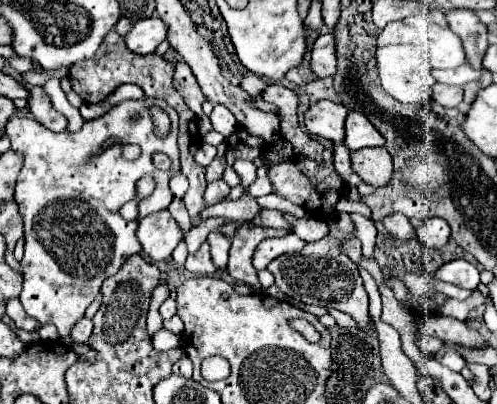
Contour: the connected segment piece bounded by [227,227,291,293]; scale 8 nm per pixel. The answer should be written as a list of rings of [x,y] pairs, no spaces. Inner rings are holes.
[[[243,227],[241,231],[235,231],[231,251],[229,251],[229,265],[227,271],[233,279],[243,281],[245,285],[251,285],[255,293],[261,291],[257,271],[252,265],[252,256],[255,247],[269,237],[285,237],[291,231],[287,229],[265,229],[265,227]]]

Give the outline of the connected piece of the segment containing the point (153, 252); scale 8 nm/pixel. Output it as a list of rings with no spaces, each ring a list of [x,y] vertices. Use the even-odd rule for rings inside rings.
[[[159,211],[139,221],[137,239],[147,257],[151,257],[153,261],[165,261],[183,239],[183,231],[169,215],[169,211]]]

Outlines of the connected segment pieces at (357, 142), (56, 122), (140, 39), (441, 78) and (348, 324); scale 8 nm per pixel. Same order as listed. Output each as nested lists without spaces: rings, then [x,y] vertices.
[[[351,111],[347,115],[347,121],[345,121],[345,139],[343,139],[343,143],[351,151],[357,151],[357,149],[363,149],[363,147],[381,147],[381,145],[385,145],[385,139],[369,123],[369,119],[363,113]]]
[[[29,87],[27,109],[33,113],[33,117],[39,123],[47,125],[51,131],[65,131],[67,129],[67,119],[53,109],[47,93],[41,87]]]
[[[159,17],[139,19],[133,23],[131,31],[125,35],[125,45],[129,51],[147,55],[153,53],[155,47],[167,37],[167,27]]]
[[[467,63],[457,67],[457,69],[447,69],[447,71],[439,71],[435,69],[433,71],[433,77],[439,81],[439,83],[445,83],[445,85],[465,85],[469,81],[475,81],[481,77],[481,71],[475,71],[471,69]]]
[[[329,309],[329,313],[333,315],[333,319],[337,321],[337,325],[339,327],[345,327],[345,329],[353,329],[357,323],[353,321],[353,317],[351,315],[347,315],[347,313],[341,313],[341,311],[337,311],[337,309]]]

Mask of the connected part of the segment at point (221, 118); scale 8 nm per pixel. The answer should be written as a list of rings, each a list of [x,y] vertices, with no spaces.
[[[215,105],[215,109],[213,109],[213,113],[209,115],[209,119],[211,119],[213,129],[215,129],[217,133],[221,133],[223,137],[229,137],[229,135],[235,133],[235,129],[237,129],[235,115],[233,115],[227,107],[223,107],[223,105]]]

